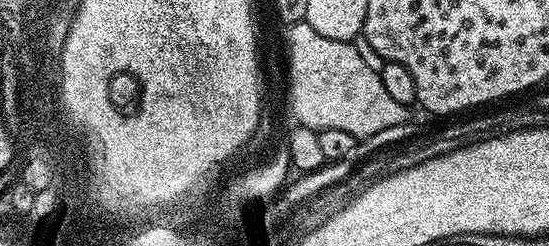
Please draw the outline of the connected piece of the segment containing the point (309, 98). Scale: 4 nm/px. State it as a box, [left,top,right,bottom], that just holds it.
[285,20,408,140]

